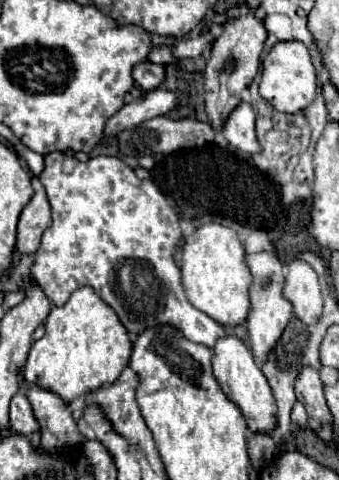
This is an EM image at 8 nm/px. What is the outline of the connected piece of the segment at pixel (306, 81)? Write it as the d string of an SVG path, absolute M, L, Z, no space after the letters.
M277 41L273 45L273 49L263 59L259 93L281 113L297 113L313 103L317 93L317 79L309 51L301 41Z

